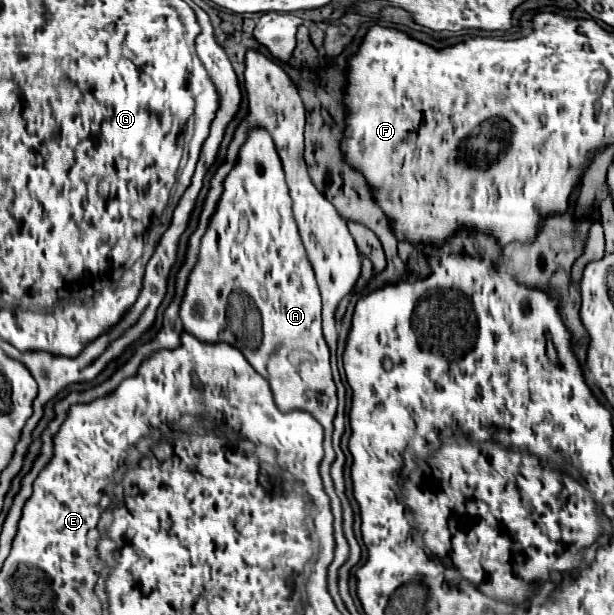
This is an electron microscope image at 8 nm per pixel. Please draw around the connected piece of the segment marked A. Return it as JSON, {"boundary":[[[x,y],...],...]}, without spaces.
{"boundary":[[[261,126],[251,128],[247,132],[247,140],[241,144],[237,160],[235,160],[231,172],[227,174],[227,178],[223,180],[223,192],[221,192],[219,202],[215,206],[215,214],[211,216],[211,222],[207,224],[207,234],[203,234],[203,242],[199,244],[199,262],[189,272],[185,294],[183,294],[183,300],[181,300],[181,310],[179,310],[179,318],[183,322],[185,332],[193,334],[195,338],[199,338],[203,342],[229,342],[229,344],[233,344],[233,332],[229,332],[227,322],[225,322],[225,306],[227,306],[227,298],[233,290],[247,292],[261,312],[263,340],[261,340],[259,348],[255,348],[255,350],[251,350],[247,346],[241,346],[241,348],[247,350],[245,352],[247,360],[271,384],[275,404],[279,406],[279,410],[281,412],[289,412],[293,408],[309,410],[307,406],[311,402],[297,402],[297,398],[301,394],[307,394],[307,392],[317,392],[317,394],[327,396],[327,398],[323,398],[321,408],[313,408],[313,404],[311,404],[309,412],[325,428],[325,444],[323,444],[325,446],[325,458],[321,462],[321,478],[324,490],[329,494],[332,513],[335,516],[333,526],[335,526],[337,546],[335,546],[335,558],[333,558],[333,562],[329,566],[329,572],[327,572],[329,574],[329,590],[331,590],[331,596],[335,598],[339,594],[339,588],[337,588],[339,574],[337,572],[349,558],[349,544],[347,544],[345,534],[343,534],[341,500],[335,492],[333,478],[331,478],[331,464],[335,462],[335,450],[331,446],[331,436],[333,436],[333,418],[335,418],[335,412],[337,412],[337,388],[335,388],[331,366],[329,366],[329,346],[327,346],[327,342],[323,338],[323,332],[321,332],[319,288],[317,288],[317,282],[315,282],[315,276],[313,276],[313,268],[307,260],[305,248],[301,244],[297,224],[295,224],[293,214],[291,214],[291,198],[289,198],[289,190],[287,190],[287,184],[285,184],[285,178],[283,178],[283,168],[281,168],[279,156],[275,152],[275,144],[273,144],[271,136],[267,134],[267,130],[263,130]]]}

